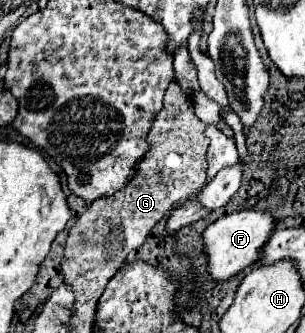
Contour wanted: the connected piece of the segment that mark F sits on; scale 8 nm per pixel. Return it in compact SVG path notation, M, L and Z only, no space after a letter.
M241 210L225 214L217 222L213 222L203 232L205 252L209 256L209 274L213 276L213 280L227 280L237 272L245 270L247 266L253 266L257 260L261 260L263 244L267 244L267 240L271 238L273 228L275 228L275 216L263 210Z

